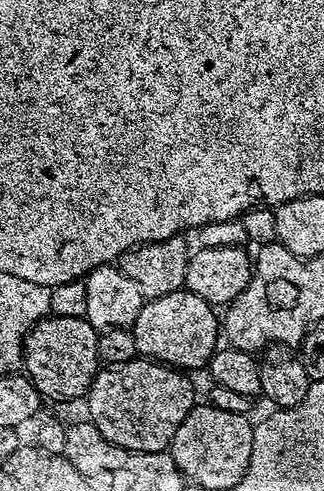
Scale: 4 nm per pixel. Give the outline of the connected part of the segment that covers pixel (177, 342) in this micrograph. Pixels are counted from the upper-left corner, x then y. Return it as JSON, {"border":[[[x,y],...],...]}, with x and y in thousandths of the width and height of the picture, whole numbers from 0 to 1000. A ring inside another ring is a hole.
{"border":[[[568,587],[444,613],[404,674],[438,727],[568,758],[623,756],[679,703],[682,648],[633,609]]]}

